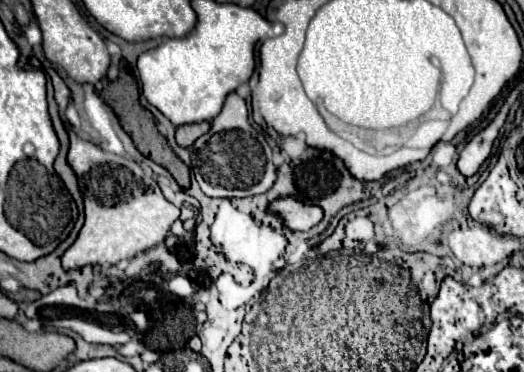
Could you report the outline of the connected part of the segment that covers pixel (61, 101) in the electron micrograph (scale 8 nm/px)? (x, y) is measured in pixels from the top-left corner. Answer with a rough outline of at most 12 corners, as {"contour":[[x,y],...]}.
{"contour":[[50,72],[58,106],[66,108],[70,102],[70,88]]}

